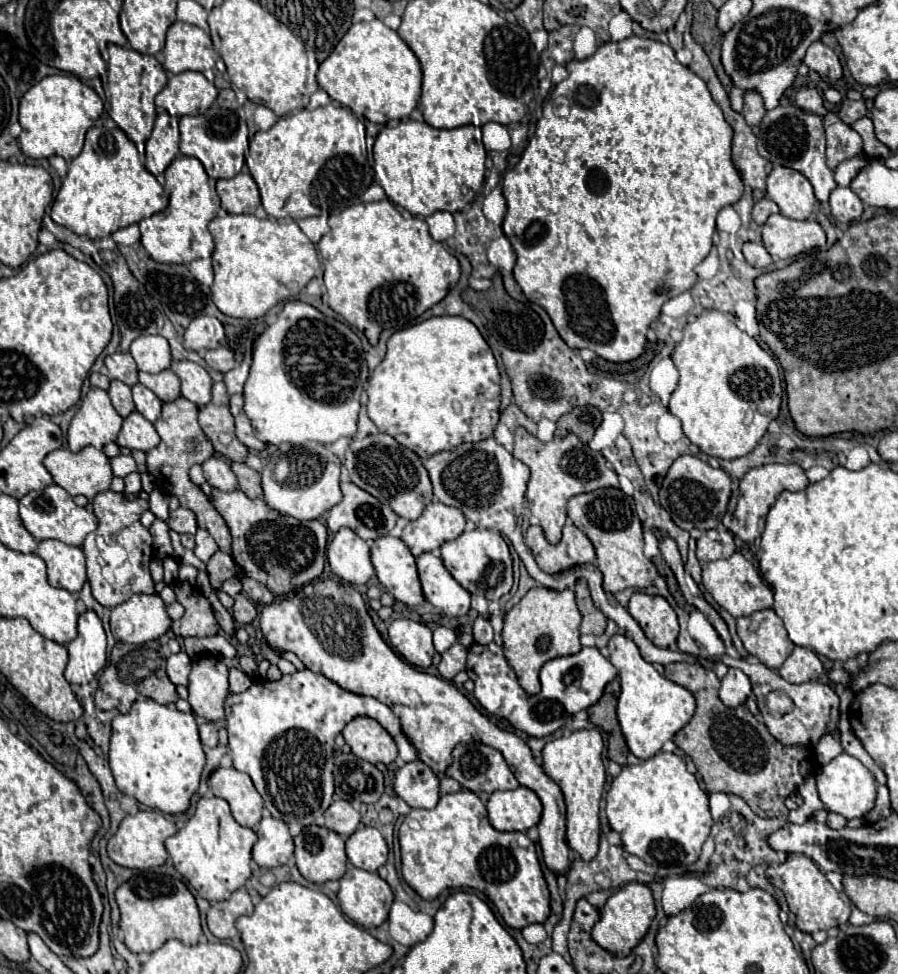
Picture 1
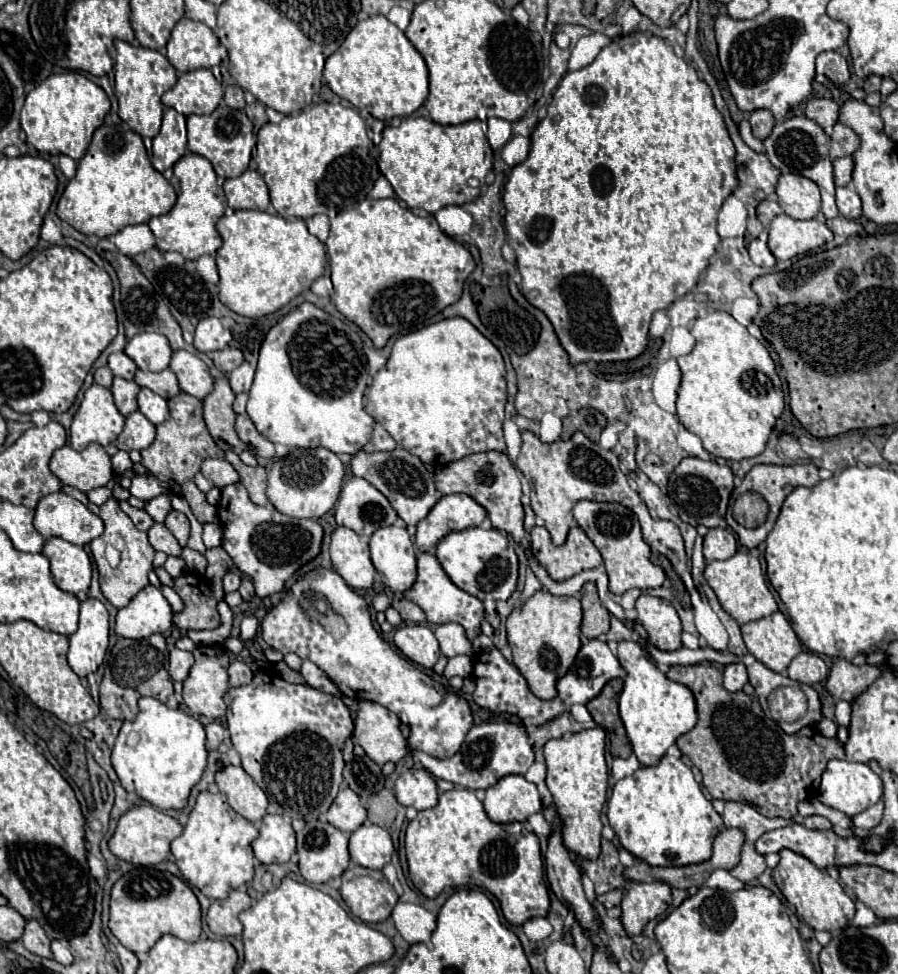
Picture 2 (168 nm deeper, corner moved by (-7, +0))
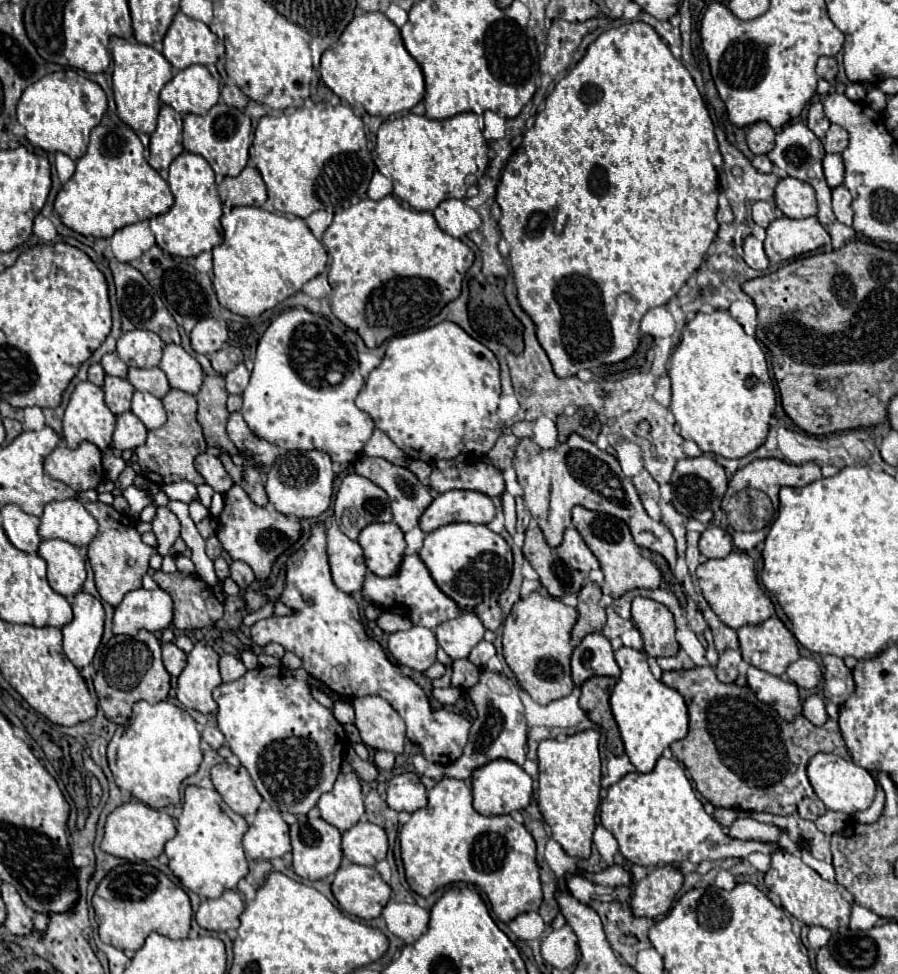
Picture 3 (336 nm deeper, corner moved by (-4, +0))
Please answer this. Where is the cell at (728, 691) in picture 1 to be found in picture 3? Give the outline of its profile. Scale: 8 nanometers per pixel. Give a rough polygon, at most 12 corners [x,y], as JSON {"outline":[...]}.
{"outline":[[727,649],[715,667],[717,679],[733,683],[739,675],[741,651]]}

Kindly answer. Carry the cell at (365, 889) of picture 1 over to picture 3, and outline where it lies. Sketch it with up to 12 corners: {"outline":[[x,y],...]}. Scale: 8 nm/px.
{"outline":[[345,863],[333,895],[345,913],[375,919],[391,887],[375,867]]}

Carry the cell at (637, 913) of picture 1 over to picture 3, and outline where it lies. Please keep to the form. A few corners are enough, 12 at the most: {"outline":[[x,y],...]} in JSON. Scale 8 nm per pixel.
{"outline":[[655,867],[631,893],[635,917],[659,917],[673,905],[683,873]]}

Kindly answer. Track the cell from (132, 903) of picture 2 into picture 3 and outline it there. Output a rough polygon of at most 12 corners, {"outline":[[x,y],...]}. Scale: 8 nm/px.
{"outline":[[149,863],[111,869],[95,891],[101,941],[185,939],[187,893]]}

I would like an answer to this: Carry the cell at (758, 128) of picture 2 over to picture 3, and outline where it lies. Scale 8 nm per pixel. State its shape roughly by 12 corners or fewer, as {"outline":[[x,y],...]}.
{"outline":[[767,121],[747,127],[747,145],[765,155],[775,145],[775,131]]}

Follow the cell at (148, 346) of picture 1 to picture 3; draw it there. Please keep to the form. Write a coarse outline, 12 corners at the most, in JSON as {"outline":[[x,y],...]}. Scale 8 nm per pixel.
{"outline":[[153,331],[119,337],[117,355],[129,367],[157,367],[165,343]]}

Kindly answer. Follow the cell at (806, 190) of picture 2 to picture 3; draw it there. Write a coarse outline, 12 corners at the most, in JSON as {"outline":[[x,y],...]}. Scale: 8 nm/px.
{"outline":[[795,177],[779,179],[775,203],[783,215],[817,215],[815,189]]}

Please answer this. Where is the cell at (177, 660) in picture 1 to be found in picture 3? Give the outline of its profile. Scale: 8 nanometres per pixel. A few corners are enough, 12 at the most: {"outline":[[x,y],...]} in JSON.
{"outline":[[163,643],[163,665],[179,675],[187,665],[185,653],[175,643]]}

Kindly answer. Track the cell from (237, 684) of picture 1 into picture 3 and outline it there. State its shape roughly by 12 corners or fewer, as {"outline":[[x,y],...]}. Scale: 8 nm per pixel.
{"outline":[[235,655],[219,661],[223,683],[245,675],[245,665]]}

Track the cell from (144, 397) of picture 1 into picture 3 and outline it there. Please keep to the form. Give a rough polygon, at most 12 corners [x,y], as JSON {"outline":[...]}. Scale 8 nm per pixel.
{"outline":[[135,391],[131,411],[147,429],[167,421],[161,399]]}

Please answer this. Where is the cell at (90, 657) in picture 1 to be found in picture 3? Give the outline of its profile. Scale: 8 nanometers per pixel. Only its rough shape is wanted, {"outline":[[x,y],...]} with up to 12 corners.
{"outline":[[79,591],[63,651],[77,669],[93,661],[105,613]]}

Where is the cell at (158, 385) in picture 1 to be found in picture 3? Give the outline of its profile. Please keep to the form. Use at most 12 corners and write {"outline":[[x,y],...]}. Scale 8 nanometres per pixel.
{"outline":[[131,367],[127,379],[137,391],[159,397],[171,389],[159,367]]}

